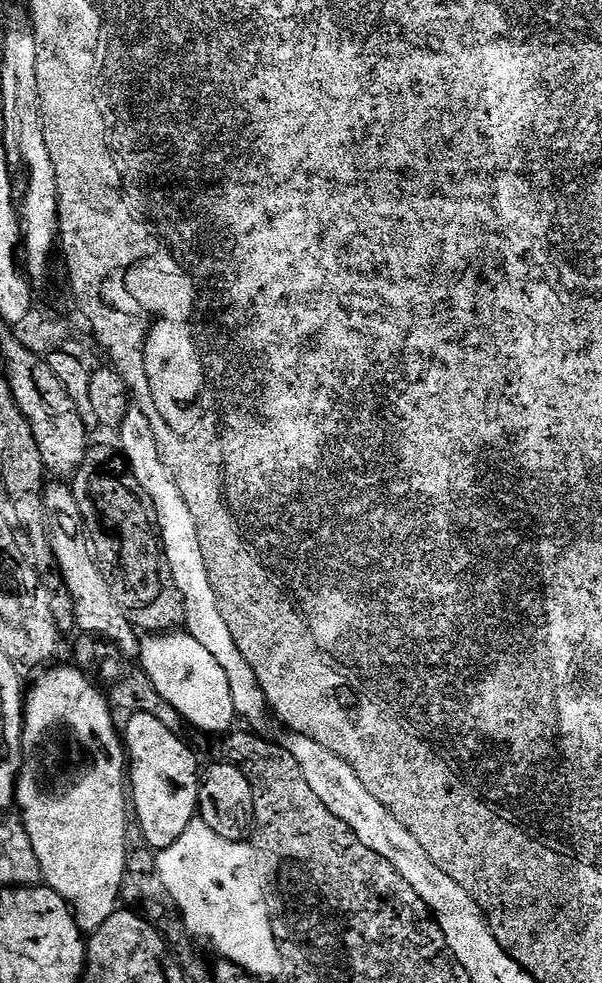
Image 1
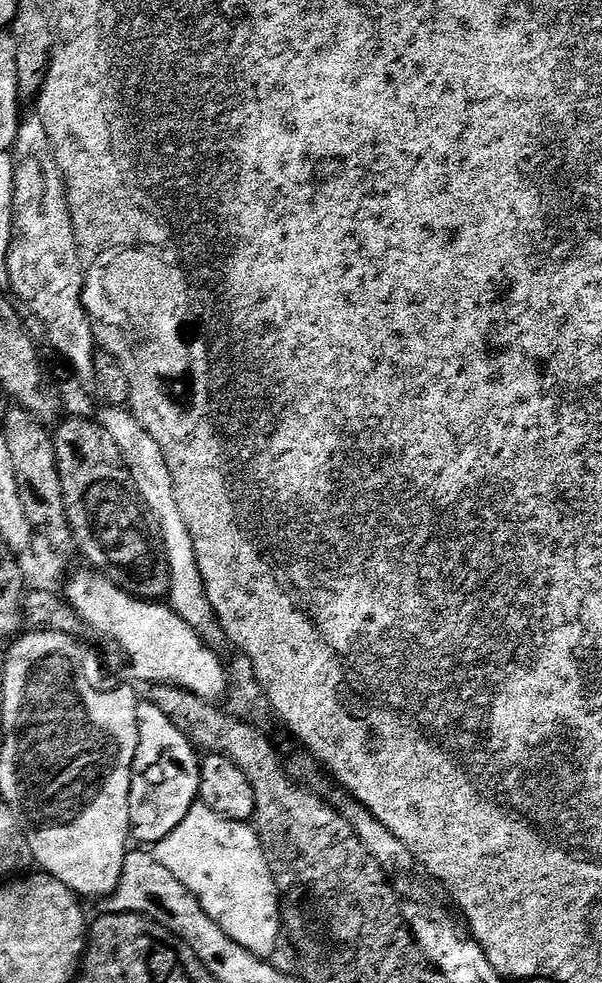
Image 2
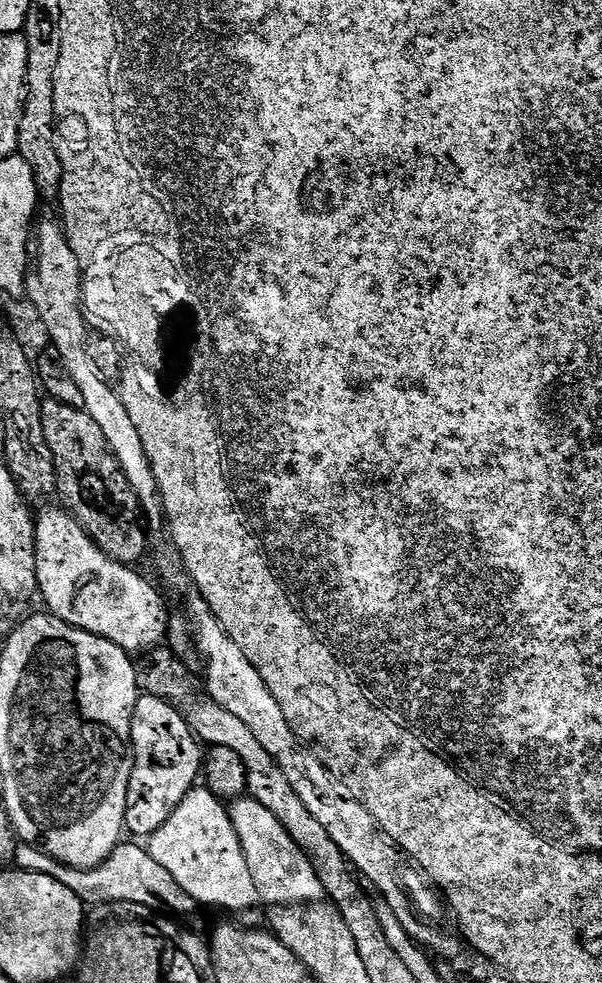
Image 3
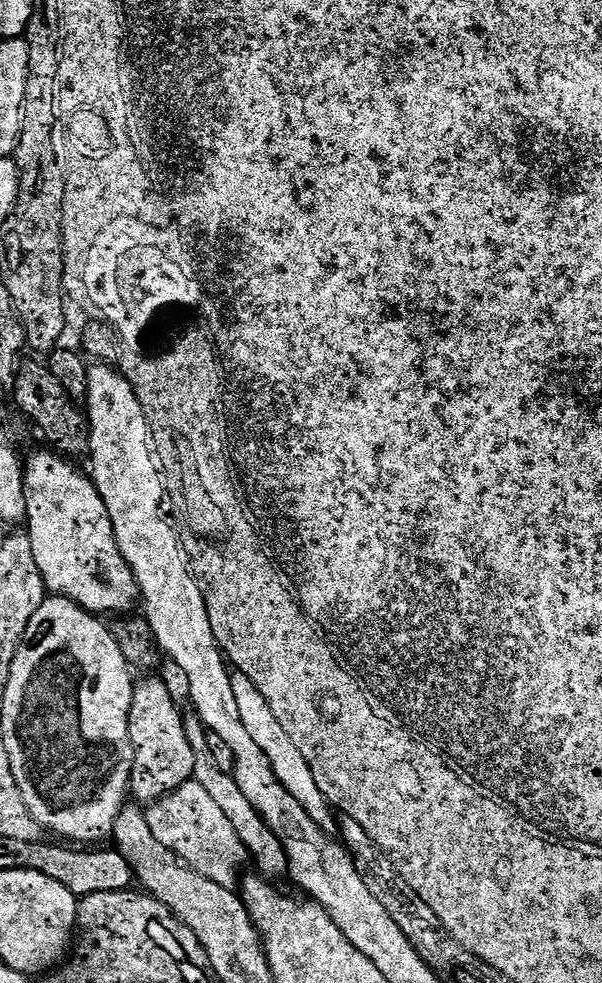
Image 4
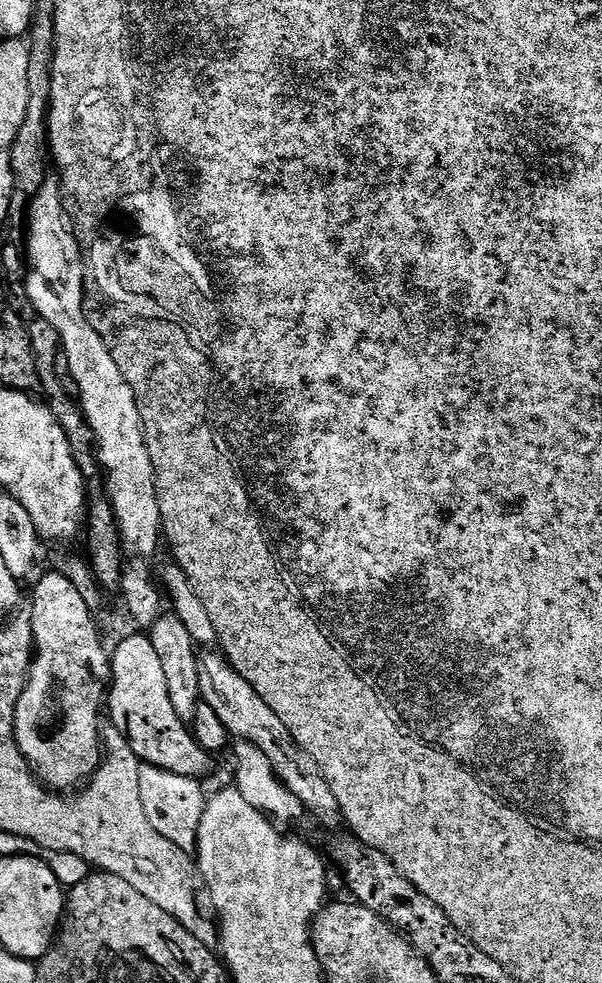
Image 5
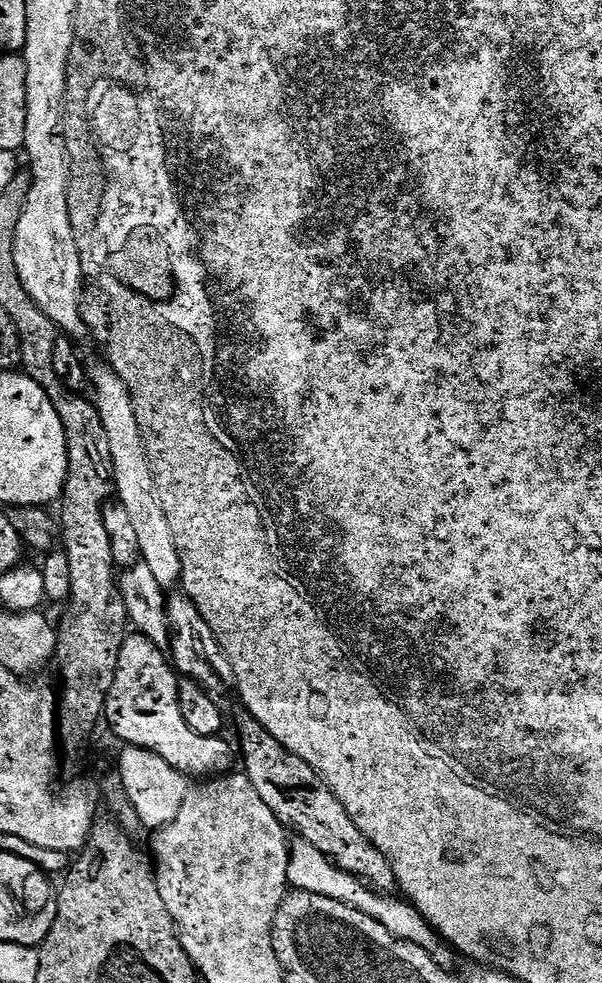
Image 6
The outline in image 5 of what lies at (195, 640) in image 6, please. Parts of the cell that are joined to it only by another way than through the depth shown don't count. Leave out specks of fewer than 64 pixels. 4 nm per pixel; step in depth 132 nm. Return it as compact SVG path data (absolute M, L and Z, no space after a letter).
M210 650L201 655L199 692L201 701L213 707L233 739L256 746L270 759L271 768L275 770L276 776L304 804L310 816L312 814L328 828L336 828L345 823L340 803L323 777L318 762L294 742L293 735L283 725L282 718L258 697L254 688L227 663L223 655Z

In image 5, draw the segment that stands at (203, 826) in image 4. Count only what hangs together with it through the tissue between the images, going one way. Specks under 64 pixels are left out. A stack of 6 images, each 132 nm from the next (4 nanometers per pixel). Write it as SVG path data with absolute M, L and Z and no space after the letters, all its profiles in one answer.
M144 764L140 770L140 785L142 786L142 806L146 810L146 818L150 818L150 826L162 834L162 838L170 838L178 850L189 854L197 851L200 843L200 827L202 826L202 814L206 803L206 792L200 789L201 781L191 776L182 774L170 774L161 768L155 768L153 764Z

